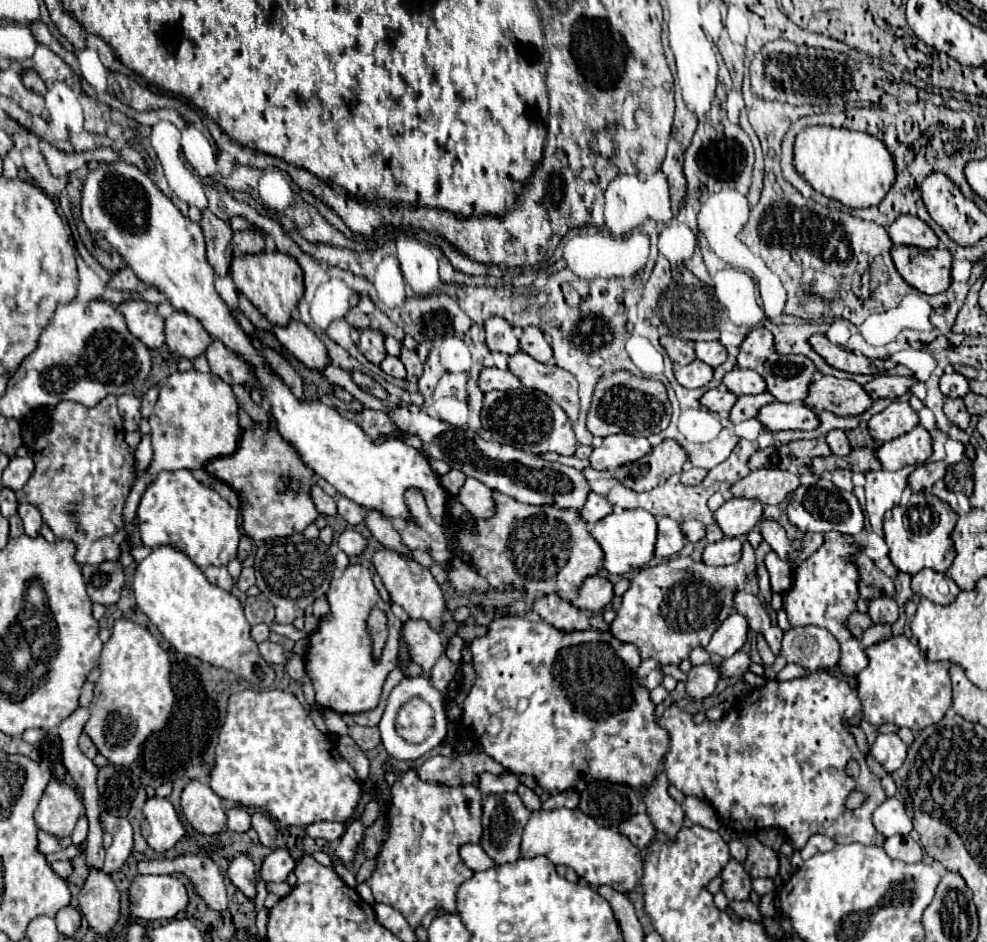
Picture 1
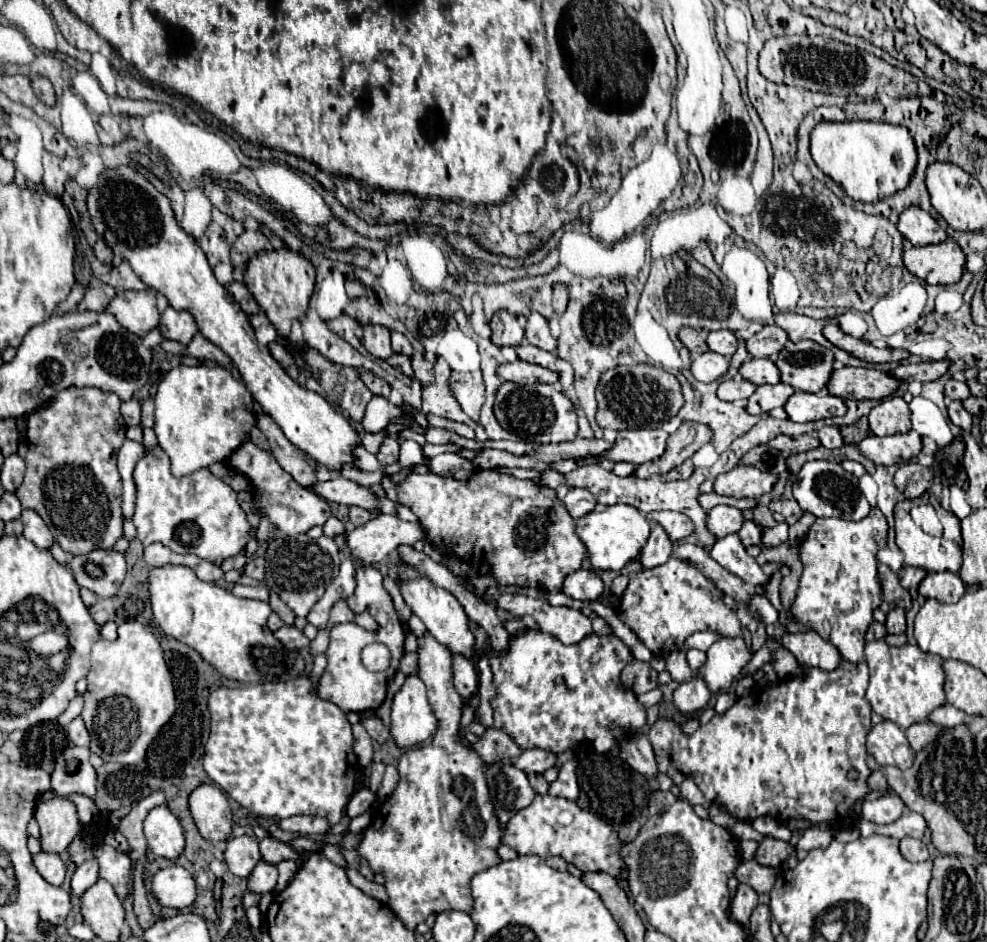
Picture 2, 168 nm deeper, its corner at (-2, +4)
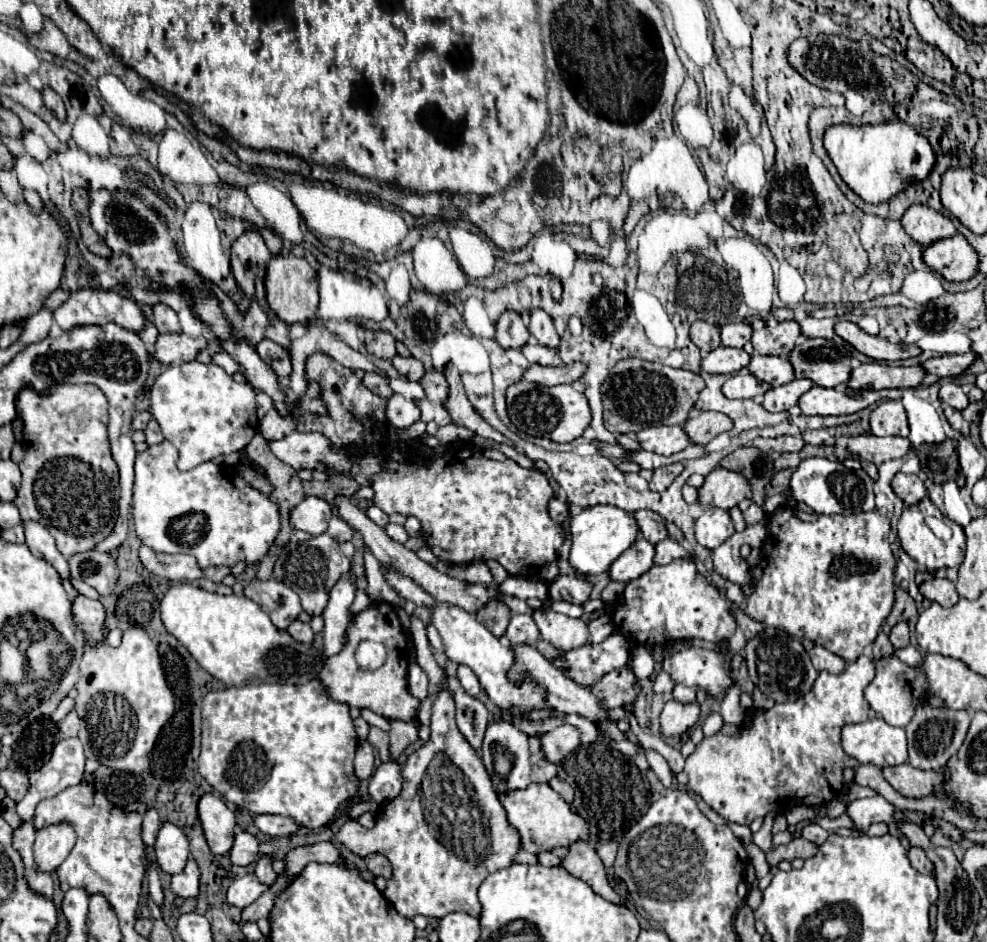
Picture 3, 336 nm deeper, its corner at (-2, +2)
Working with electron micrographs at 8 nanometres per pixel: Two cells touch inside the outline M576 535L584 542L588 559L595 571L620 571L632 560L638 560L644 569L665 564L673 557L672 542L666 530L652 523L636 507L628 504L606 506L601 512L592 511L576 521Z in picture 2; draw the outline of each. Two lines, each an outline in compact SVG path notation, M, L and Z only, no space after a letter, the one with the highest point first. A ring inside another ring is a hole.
M628 504L606 506L601 512L592 511L576 521L576 535L584 542L588 559L595 571L620 571L626 564L640 557L648 542L652 527L651 520L636 507Z
M654 523L648 542L644 545L637 560L644 569L661 566L673 557L674 545L675 543L672 542L666 530L660 524Z

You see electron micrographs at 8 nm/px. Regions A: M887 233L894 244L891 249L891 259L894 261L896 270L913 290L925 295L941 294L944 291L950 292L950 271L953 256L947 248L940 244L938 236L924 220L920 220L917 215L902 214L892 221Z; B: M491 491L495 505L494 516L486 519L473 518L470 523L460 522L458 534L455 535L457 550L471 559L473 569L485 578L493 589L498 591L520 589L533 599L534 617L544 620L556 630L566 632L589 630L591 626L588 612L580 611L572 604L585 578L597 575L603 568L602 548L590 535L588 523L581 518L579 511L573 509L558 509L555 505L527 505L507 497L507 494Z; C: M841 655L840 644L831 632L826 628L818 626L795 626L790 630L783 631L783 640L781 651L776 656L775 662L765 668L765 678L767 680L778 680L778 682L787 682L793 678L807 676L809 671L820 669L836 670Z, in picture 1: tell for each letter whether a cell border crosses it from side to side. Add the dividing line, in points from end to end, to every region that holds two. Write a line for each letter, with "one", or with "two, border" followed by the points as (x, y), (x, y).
A: two, border (939, 243), (936, 247), (928, 248), (903, 244), (894, 245)
B: two, border (534, 600), (542, 595), (554, 593), (571, 602)
C: two, border (809, 670), (797, 663), (790, 662), (775, 675), (775, 678)

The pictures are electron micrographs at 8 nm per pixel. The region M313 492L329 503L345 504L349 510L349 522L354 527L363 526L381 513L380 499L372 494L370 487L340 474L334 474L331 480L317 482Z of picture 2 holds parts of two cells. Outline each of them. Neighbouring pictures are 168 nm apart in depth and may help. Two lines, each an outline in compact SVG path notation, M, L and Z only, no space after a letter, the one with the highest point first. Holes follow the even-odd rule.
M334 474L331 480L317 482L313 492L329 503L359 506L376 516L381 513L380 499L372 494L370 487L357 484L340 474Z
M350 506L348 510L349 522L354 527L363 526L365 522L369 522L370 519L376 517L375 513L368 512L368 510L364 510L364 508L360 508L359 506Z

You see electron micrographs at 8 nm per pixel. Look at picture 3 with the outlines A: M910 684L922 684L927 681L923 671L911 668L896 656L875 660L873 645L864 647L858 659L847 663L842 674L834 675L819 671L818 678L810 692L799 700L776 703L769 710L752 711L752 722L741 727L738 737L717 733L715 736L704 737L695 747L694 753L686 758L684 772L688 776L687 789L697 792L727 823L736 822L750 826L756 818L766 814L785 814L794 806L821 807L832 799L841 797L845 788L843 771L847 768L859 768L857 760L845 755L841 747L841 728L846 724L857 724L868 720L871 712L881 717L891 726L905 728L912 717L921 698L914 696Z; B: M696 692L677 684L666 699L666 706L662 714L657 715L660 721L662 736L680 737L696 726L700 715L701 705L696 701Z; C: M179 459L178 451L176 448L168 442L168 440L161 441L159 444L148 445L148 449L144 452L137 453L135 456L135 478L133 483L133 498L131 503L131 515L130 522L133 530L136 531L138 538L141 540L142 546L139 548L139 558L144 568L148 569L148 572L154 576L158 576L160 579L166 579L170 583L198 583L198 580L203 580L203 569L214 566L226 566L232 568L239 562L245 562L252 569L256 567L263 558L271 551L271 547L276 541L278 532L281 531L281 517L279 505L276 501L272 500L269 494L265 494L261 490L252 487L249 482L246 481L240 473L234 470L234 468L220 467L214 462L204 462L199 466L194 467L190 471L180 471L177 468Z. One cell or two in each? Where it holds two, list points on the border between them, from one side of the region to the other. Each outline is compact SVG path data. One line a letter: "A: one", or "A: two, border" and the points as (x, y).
A: two, border (875, 660), (875, 675), (863, 689), (863, 696), (870, 712)
B: two, border (669, 698), (681, 703), (695, 701)
C: two, border (142, 545), (148, 545), (155, 551), (164, 553), (188, 553), (202, 569)

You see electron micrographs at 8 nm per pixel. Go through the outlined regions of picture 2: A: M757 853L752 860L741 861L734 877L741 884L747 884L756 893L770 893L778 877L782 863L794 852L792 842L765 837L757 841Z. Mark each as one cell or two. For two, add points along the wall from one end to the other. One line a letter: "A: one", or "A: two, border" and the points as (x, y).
A: two, border (752, 859), (762, 865), (774, 867), (778, 870)

